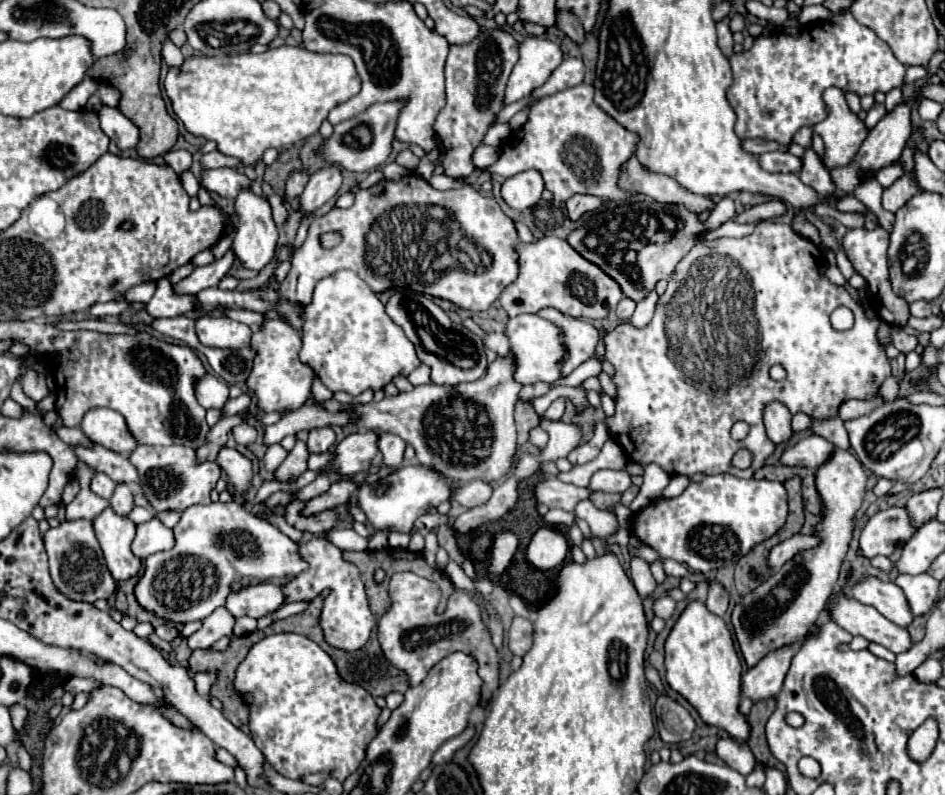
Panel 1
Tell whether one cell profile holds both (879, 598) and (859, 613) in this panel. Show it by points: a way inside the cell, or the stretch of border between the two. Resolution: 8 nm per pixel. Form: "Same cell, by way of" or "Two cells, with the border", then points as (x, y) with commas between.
Two cells, with the border (850, 596), (855, 598), (855, 601), (873, 606), (882, 616), (891, 620), (894, 624), (907, 628)

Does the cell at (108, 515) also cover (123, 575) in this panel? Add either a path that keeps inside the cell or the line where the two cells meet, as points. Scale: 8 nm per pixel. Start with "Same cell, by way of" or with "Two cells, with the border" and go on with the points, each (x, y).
Same cell, by way of (113, 547)

